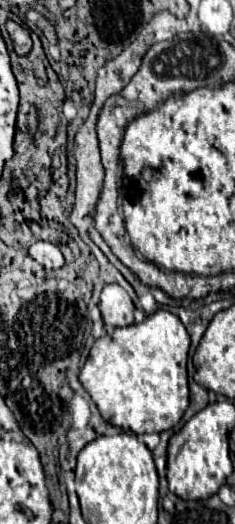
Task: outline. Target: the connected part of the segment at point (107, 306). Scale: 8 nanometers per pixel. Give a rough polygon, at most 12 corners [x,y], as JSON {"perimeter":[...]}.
{"perimeter":[[106,285],[100,313],[106,325],[134,323],[134,303],[120,285]]}

